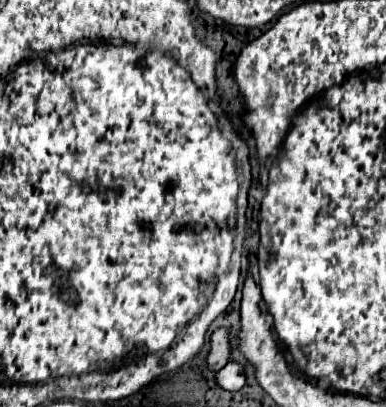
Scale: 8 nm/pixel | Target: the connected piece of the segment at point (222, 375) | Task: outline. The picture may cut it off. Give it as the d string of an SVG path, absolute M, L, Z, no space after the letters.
M227 362L225 368L221 368L217 372L217 384L225 390L241 390L245 386L245 374L243 374L243 366L237 362Z

